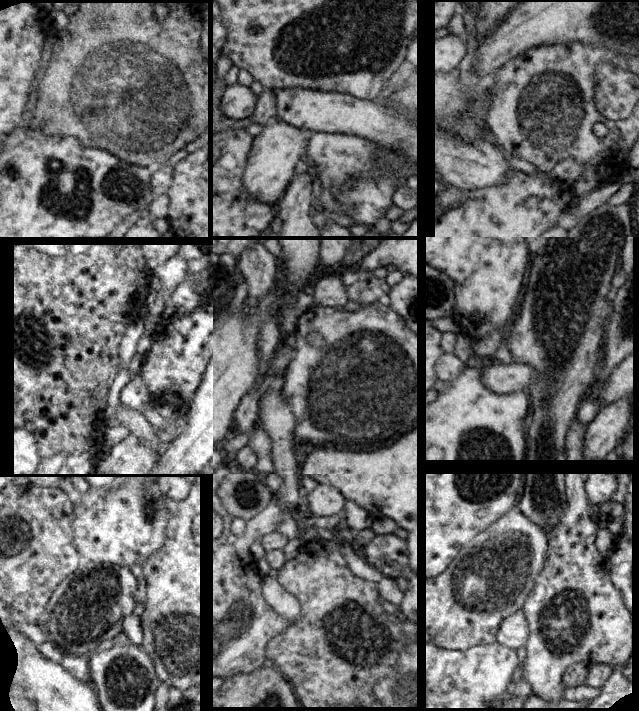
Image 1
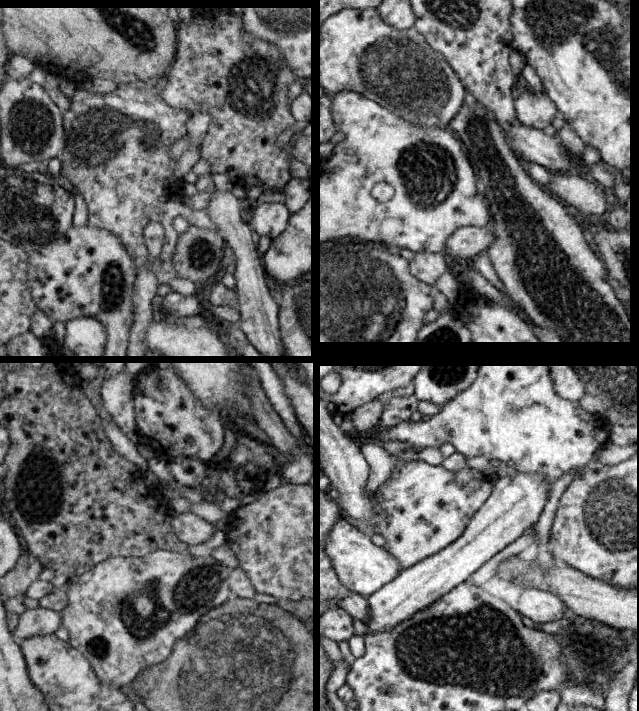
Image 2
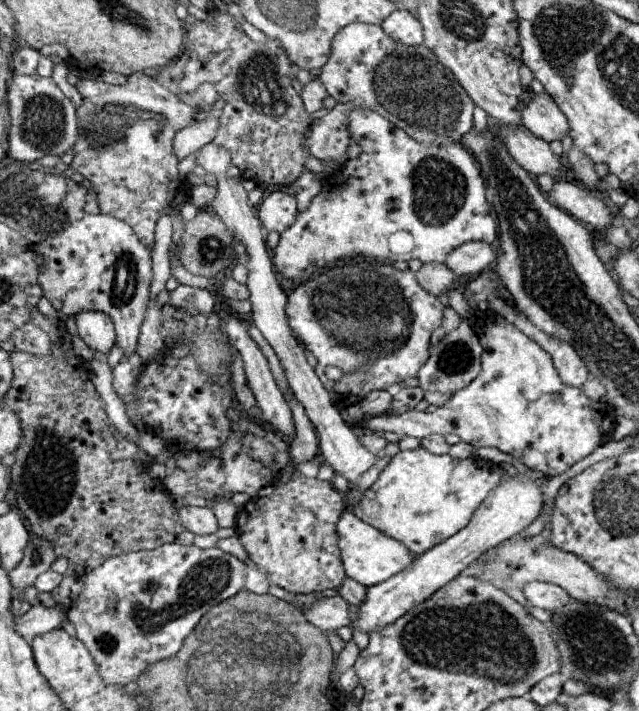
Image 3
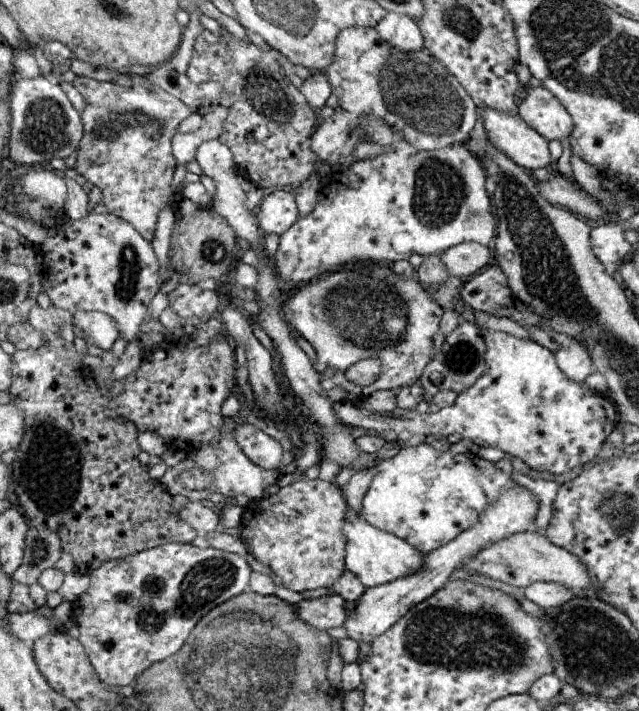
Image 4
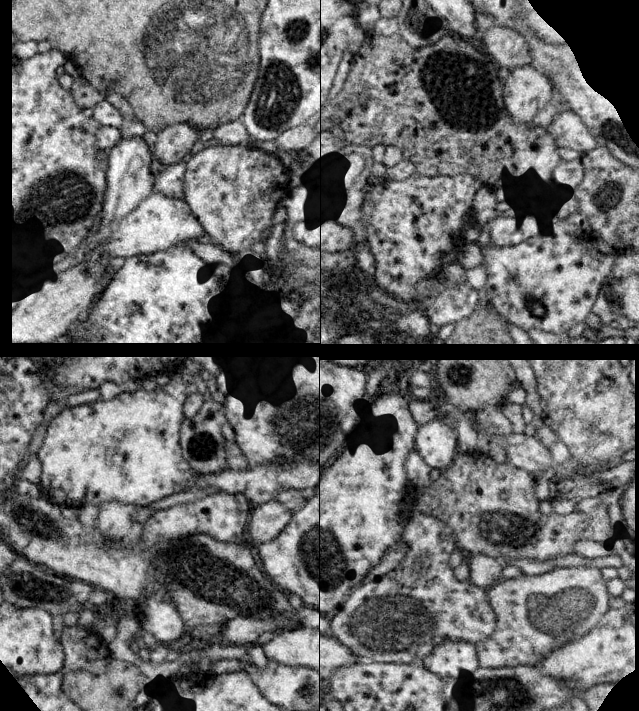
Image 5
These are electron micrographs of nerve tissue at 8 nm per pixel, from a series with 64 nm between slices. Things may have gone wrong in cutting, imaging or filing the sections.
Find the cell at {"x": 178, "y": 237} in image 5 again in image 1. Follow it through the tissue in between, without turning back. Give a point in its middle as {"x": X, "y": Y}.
{"x": 268, "y": 174}

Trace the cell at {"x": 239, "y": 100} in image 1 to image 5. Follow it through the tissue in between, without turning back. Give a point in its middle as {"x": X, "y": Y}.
{"x": 173, "y": 143}

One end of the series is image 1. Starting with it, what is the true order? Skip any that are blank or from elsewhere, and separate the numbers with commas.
1, 2, 3, 4, 5

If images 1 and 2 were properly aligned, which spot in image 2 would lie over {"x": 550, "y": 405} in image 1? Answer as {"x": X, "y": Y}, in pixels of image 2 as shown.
{"x": 509, "y": 197}

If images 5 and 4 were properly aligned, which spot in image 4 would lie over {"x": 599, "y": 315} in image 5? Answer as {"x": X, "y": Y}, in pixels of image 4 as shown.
{"x": 84, "y": 205}

